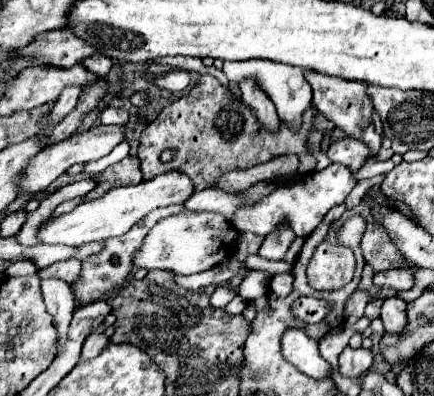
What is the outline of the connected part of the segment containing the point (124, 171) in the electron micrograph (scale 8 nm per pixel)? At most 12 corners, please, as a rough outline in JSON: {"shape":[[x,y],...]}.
{"shape":[[138,157],[108,167],[84,201],[98,199],[120,185],[142,181]]}

